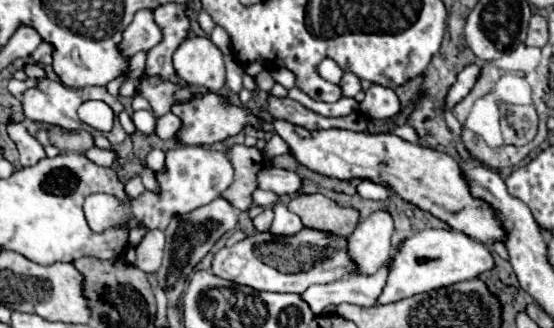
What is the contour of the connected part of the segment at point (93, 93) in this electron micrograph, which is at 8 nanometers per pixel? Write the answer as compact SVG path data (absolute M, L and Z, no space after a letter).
M44 79L40 81L36 87L28 89L24 93L24 115L26 119L32 119L32 121L44 121L44 123L50 123L50 125L58 125L58 127L64 127L64 129L86 129L88 133L92 135L104 135L96 129L92 129L90 125L86 123L80 123L76 111L80 107L80 103L88 101L88 99L100 99L104 103L108 103L116 115L120 115L124 111L124 105L118 101L118 97L110 95L106 91L106 87L84 87L84 89L72 89L72 87L66 87L62 85L60 81L52 81L52 79Z

